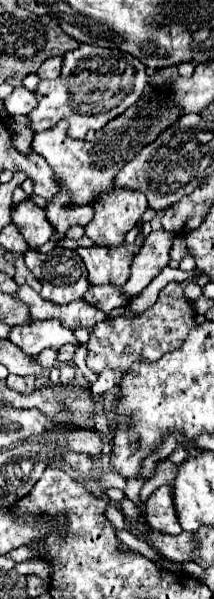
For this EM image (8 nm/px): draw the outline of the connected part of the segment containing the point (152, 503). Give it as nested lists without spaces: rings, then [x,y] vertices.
[[[160,486],[148,500],[144,520],[148,520],[148,528],[164,534],[180,534],[182,528],[176,520],[174,504],[172,504],[172,488]]]

